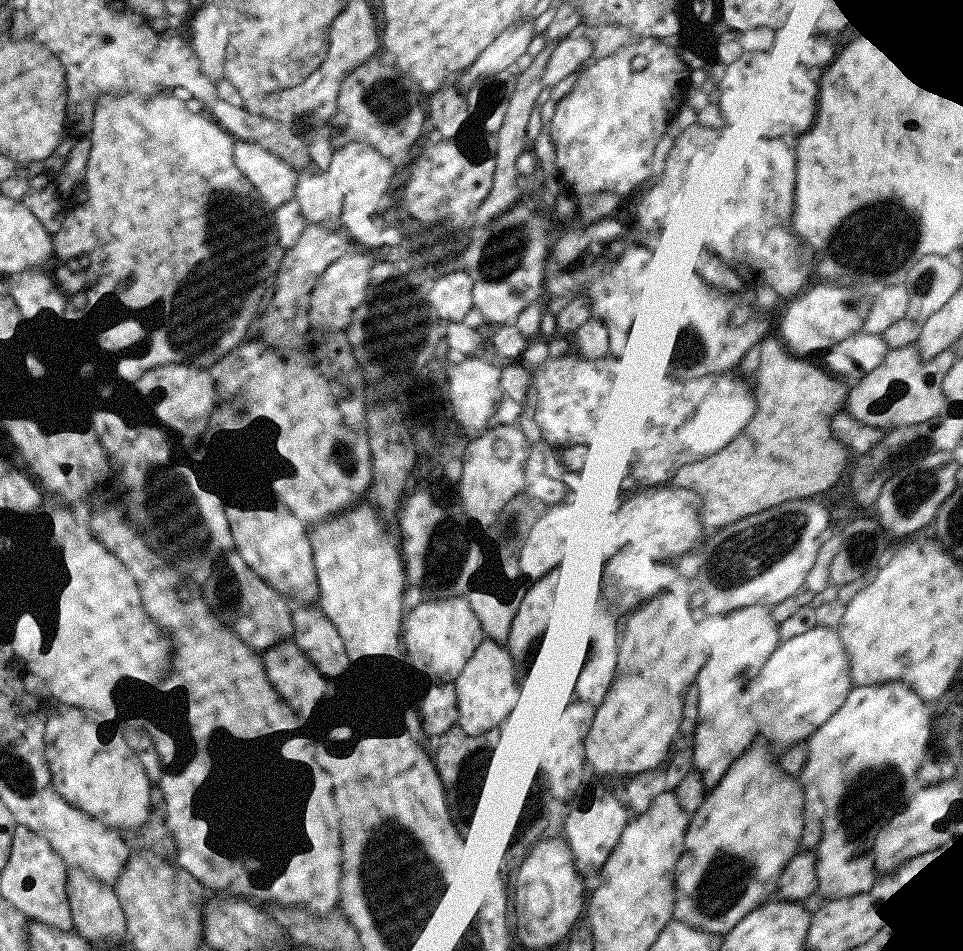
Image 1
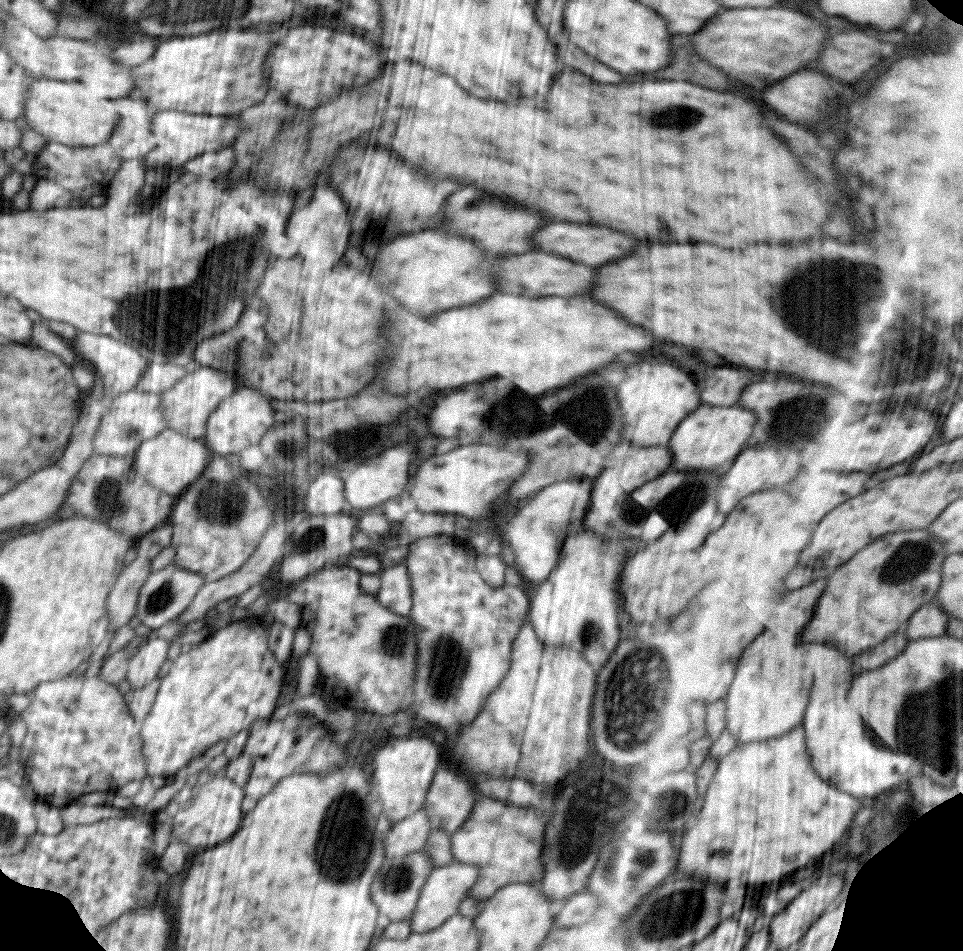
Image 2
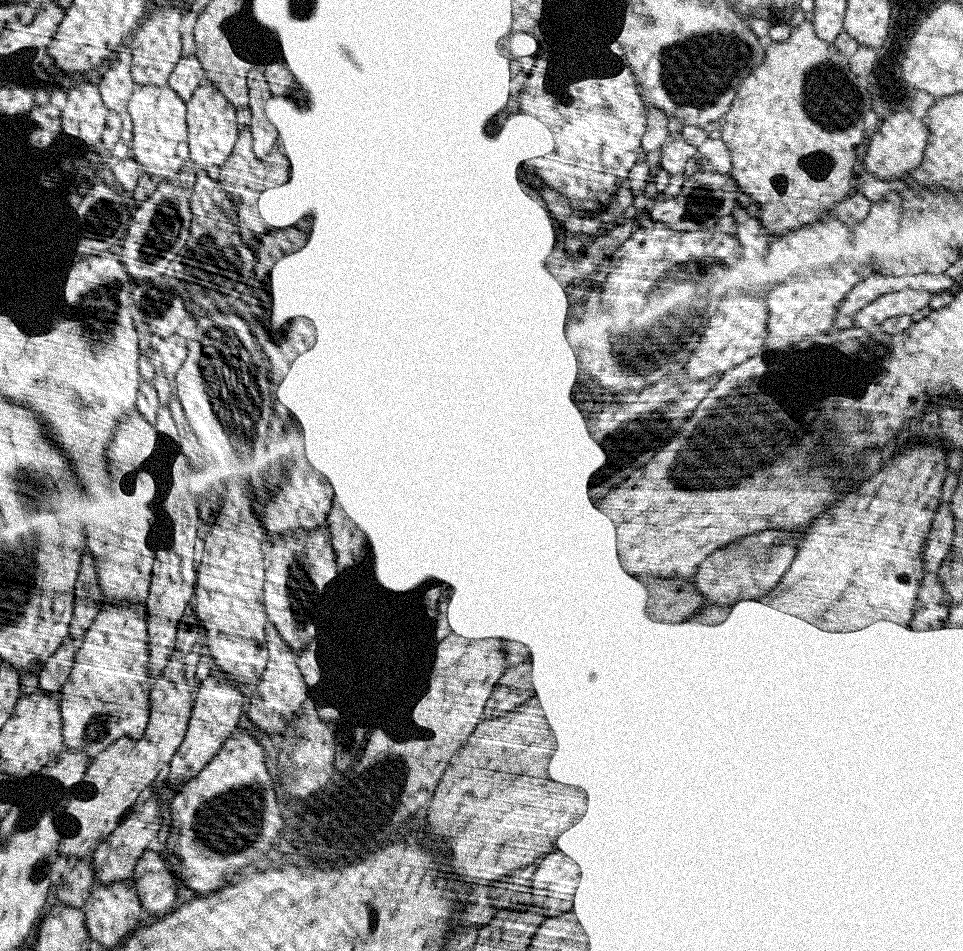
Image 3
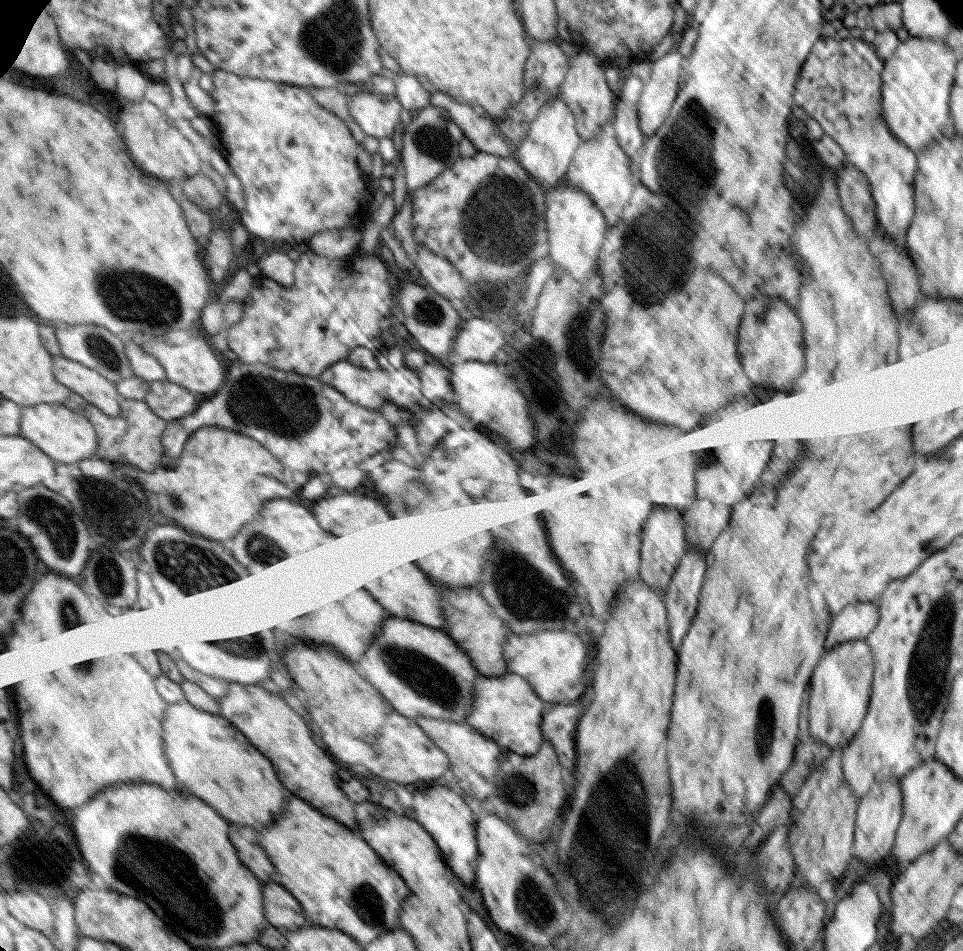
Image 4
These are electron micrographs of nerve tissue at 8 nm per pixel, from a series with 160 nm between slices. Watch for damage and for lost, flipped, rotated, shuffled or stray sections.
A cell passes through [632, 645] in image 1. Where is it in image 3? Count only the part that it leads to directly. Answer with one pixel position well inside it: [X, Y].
[229, 595]

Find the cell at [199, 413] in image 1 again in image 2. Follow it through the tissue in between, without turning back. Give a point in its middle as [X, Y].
[317, 237]

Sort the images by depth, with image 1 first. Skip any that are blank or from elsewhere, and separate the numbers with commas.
1, 2, 4, 3

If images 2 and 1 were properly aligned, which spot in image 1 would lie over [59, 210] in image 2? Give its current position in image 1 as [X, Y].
[84, 162]

